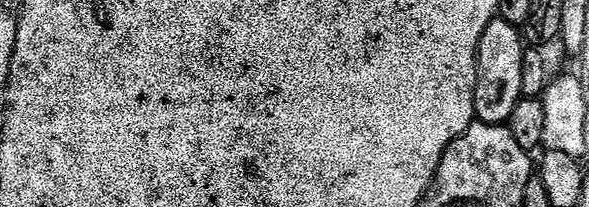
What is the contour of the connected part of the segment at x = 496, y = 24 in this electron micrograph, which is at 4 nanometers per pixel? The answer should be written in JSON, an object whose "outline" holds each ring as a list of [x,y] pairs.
{"outline":[[[494,18],[486,25],[480,42],[480,58],[476,76],[476,119],[482,123],[507,124],[514,105],[523,96],[523,65],[526,40],[521,28],[505,19]]]}

